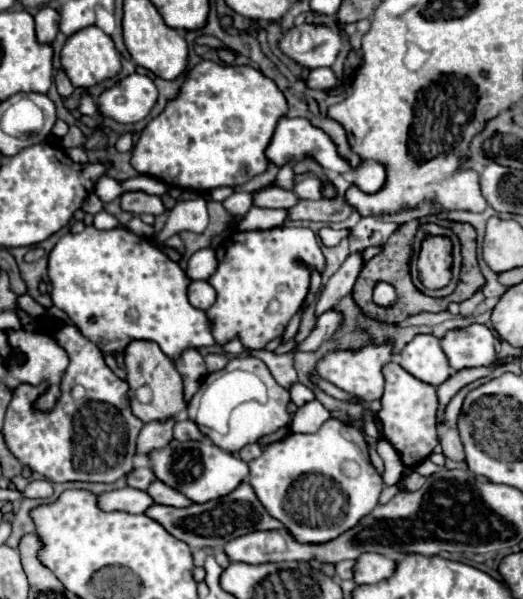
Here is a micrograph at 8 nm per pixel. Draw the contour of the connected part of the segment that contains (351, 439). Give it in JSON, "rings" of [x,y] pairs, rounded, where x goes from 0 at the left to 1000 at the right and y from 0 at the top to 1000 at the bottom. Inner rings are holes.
{"rings":[[[639,696],[627,699],[597,726],[554,723],[539,736],[509,743],[501,760],[493,766],[482,766],[474,776],[478,776],[474,806],[482,810],[497,840],[524,866],[547,876],[547,883],[566,896],[570,907],[612,910],[673,883],[696,860],[704,860],[723,843],[723,830],[734,813],[727,790],[707,773],[704,743],[692,723],[681,713],[662,710]]]}

